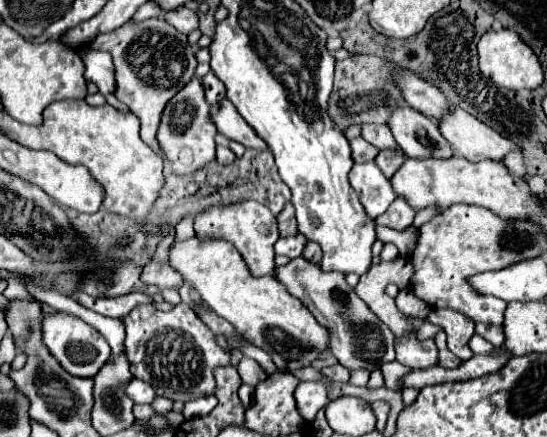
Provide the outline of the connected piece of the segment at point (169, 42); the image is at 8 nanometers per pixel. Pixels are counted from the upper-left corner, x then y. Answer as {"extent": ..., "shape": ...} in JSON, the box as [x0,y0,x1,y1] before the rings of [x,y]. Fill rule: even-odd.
{"extent":[91,19,197,155],"shape":[[[129,19],[123,27],[97,35],[91,49],[107,51],[113,57],[115,65],[115,97],[123,101],[141,121],[141,139],[159,155],[163,155],[157,141],[159,119],[163,113],[163,103],[167,103],[179,89],[183,89],[195,75],[197,59],[193,47],[187,43],[187,35],[171,27],[165,19],[145,19],[135,23]]]}

